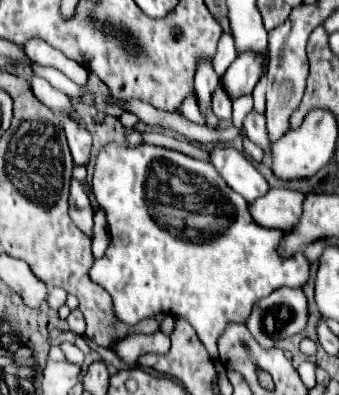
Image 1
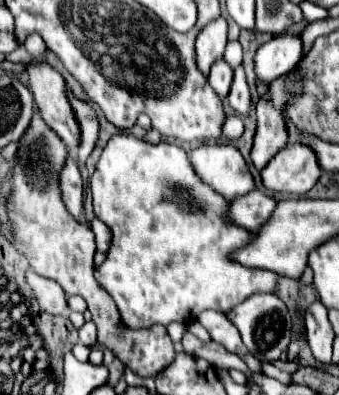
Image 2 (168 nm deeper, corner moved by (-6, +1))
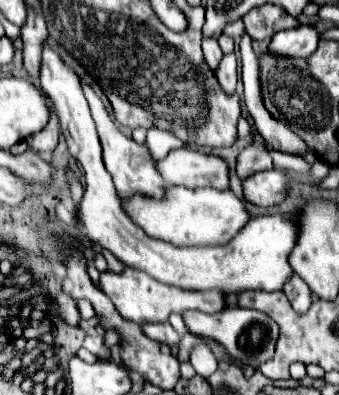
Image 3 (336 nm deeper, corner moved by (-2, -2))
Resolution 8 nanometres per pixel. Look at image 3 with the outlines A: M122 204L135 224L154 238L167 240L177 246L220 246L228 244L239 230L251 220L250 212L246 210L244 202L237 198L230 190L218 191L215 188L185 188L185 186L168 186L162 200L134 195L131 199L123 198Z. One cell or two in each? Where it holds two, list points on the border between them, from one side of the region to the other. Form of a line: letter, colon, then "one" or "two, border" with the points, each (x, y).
A: one

